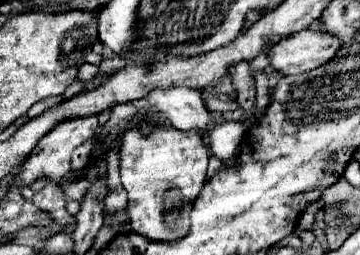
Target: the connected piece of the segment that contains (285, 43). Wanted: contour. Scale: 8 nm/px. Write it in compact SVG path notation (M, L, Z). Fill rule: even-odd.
M301 30L283 38L271 48L271 68L283 76L311 72L327 64L341 48L341 40L335 34L323 30Z

